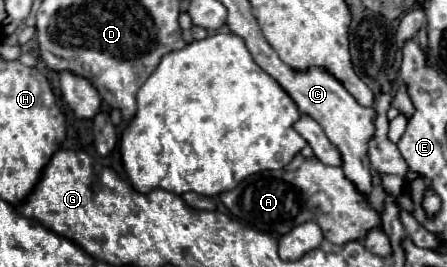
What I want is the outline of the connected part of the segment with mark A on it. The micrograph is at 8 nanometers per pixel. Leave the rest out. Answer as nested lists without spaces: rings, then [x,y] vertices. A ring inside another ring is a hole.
[[[297,154],[291,164],[281,170],[249,176],[219,198],[241,224],[261,230],[273,238],[287,234],[303,222],[317,222],[327,240],[343,246],[343,242],[363,242],[365,234],[373,230],[373,226],[381,226],[381,214],[371,206],[367,196],[361,198],[361,194],[353,190],[353,182],[345,178],[341,168],[327,166],[317,158],[303,158],[301,154]]]

